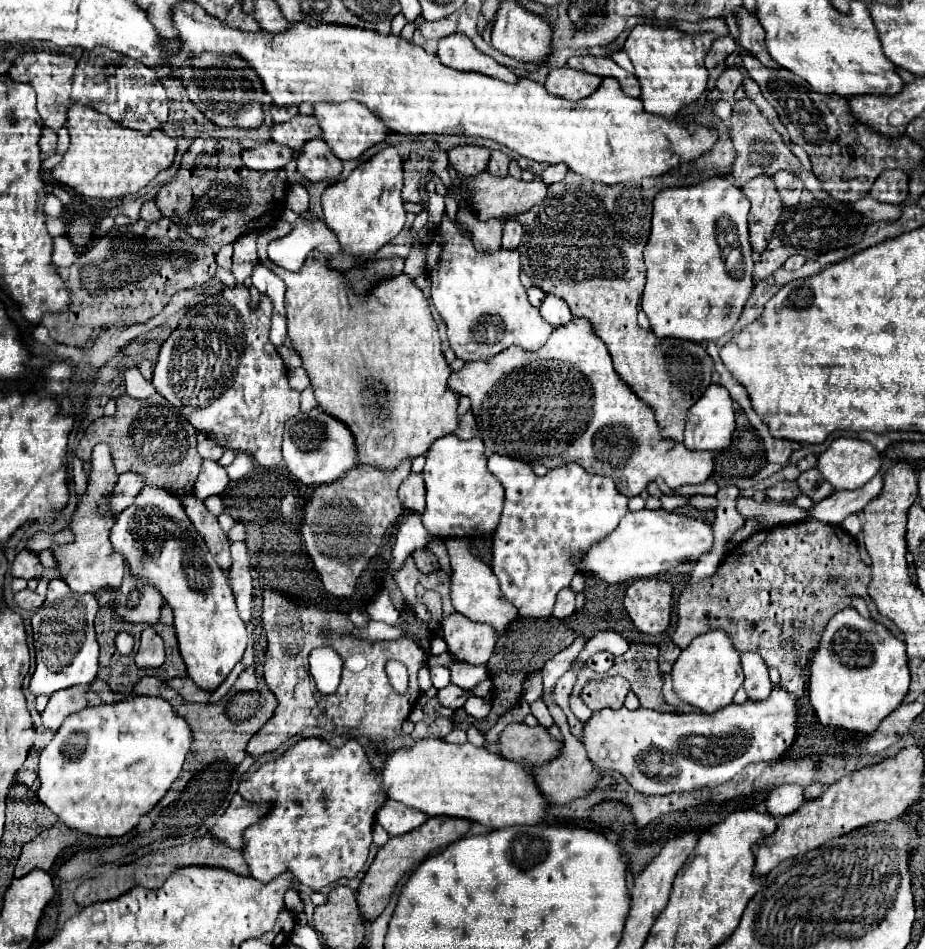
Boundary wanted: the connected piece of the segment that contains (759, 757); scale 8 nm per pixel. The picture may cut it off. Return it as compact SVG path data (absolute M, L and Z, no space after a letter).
M776 687L772 689L770 697L764 699L764 701L756 701L752 705L746 705L746 717L744 719L744 705L736 705L736 703L730 703L730 707L724 707L722 711L718 713L660 713L660 711L646 711L646 709L636 709L636 711L630 711L626 707L614 711L614 709L602 709L602 711L596 711L590 721L584 725L584 747L588 751L588 757L590 761L602 769L602 771L616 771L620 773L638 793L642 795L668 795L668 793L694 793L694 791L700 791L700 789L712 789L712 787L718 787L726 781L730 781L736 773L740 773L746 765L750 763L758 763L758 761L766 761L766 763L774 763L778 759L782 759L786 755L786 751L794 745L796 741L796 719L798 719L798 713L800 713L800 707L798 707L798 699L788 695L786 691L782 691L782 687Z

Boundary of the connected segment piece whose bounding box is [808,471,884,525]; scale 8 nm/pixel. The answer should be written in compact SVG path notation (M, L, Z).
M878 471L866 487L860 487L858 491L836 491L830 495L830 499L822 499L822 503L816 503L812 511L808 511L810 517L822 519L822 523L840 525L848 515L860 513L880 491L882 491L882 477L884 471Z

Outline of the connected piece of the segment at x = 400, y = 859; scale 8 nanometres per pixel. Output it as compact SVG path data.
M430 817L424 825L420 825L418 829L400 835L400 837L390 837L386 841L386 845L382 845L378 849L376 859L372 861L368 873L364 875L358 891L356 891L356 899L358 899L358 907L360 913L364 917L364 921L374 921L378 915L382 915L382 911L386 909L386 905L390 903L390 897L394 893L396 883L402 879L402 875L410 869L416 867L420 861L424 861L430 853L434 851L442 851L446 849L446 845L458 841L464 837L464 833L470 829L470 821L466 819L450 819L450 817Z

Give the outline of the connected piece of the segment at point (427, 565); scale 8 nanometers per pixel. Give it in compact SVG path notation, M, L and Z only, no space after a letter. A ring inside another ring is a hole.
M428 549L416 551L412 557L414 557L414 561L416 561L416 565L418 565L418 569L420 569L422 573L430 575L430 573L440 571L440 563L438 563L438 559L436 559Z

